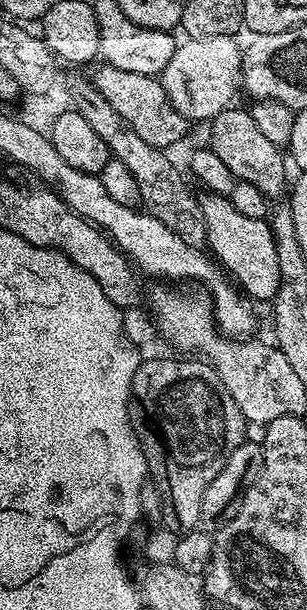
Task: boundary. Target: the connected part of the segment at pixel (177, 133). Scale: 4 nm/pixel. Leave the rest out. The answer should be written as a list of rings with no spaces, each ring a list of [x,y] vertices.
[[[101,61],[99,65],[91,67],[93,70],[90,79],[93,87],[147,144],[169,148],[168,146],[182,141],[187,136],[189,119],[181,116],[178,108],[170,104],[170,96],[166,96],[159,77],[138,72],[122,72],[122,68],[114,68],[106,61]]]

